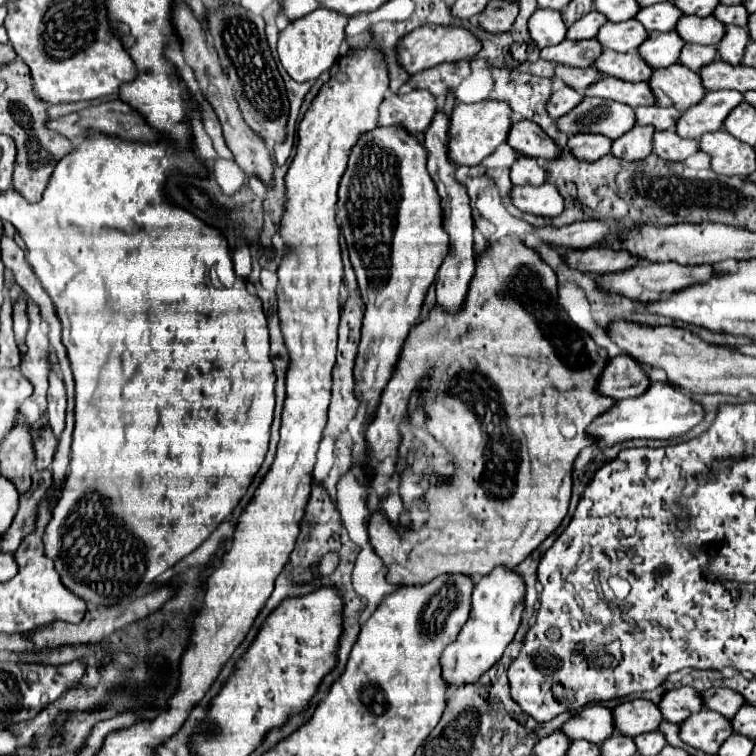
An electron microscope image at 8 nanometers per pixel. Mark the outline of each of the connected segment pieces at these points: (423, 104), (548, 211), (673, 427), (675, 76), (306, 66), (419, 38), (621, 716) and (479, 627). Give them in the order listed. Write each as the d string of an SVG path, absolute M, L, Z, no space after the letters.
M410 91L404 95L390 93L380 105L378 125L402 125L410 133L426 131L438 111L436 97L428 91Z
M544 183L540 187L514 187L512 203L524 213L540 217L556 217L564 209L562 195L552 183Z
M658 381L658 383L652 383L646 395L640 395L638 399L616 401L606 413L598 415L590 423L588 435L594 437L600 447L614 447L616 443L622 443L628 439L670 439L690 431L694 425L702 421L702 417L704 417L704 411L698 403L674 391L670 383Z
M674 63L666 69L654 69L654 75L648 83L656 95L656 105L662 107L662 99L666 99L666 103L678 111L688 111L706 95L700 75L688 67L682 67L680 63Z
M316 9L304 17L288 23L288 27L280 33L280 39L278 39L278 57L280 57L280 63L286 69L286 73L298 83L316 81L338 59L340 47L344 41L346 23L348 23L348 19L344 15L330 11L330 9Z
M424 25L408 33L400 43L398 43L398 61L402 69L406 69L410 75L436 67L446 61L460 61L460 59L470 59L478 53L478 37L464 29L464 27L442 27L442 25Z
M646 699L620 703L618 707L612 709L612 713L614 713L616 729L626 737L636 737L642 733L656 731L658 725L662 723L660 707Z
M498 567L490 575L482 577L472 591L472 607L466 625L462 627L458 639L446 647L442 653L442 677L446 685L462 687L476 683L504 653L504 649L514 639L524 611L524 581L518 573Z

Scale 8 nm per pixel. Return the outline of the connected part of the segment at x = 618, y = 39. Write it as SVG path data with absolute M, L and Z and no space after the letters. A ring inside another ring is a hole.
M628 19L622 23L602 25L596 39L602 43L604 49L628 53L628 51L636 51L640 47L640 43L646 41L646 35L648 33L642 27L642 23L638 23L636 19Z

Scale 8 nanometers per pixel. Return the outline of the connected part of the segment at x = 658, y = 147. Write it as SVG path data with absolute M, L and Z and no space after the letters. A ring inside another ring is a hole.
M656 131L654 133L654 151L668 161L684 161L698 151L696 139L682 139L676 131Z

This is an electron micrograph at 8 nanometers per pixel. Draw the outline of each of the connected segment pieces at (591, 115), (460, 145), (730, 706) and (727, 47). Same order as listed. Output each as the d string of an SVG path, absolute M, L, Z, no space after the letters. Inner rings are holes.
M584 97L584 101L576 105L570 115L558 119L556 125L568 135L602 133L610 139L618 139L636 125L636 119L634 107L626 107L624 103L614 103L610 99Z
M486 99L486 101L478 101L478 103L470 103L470 105L458 103L454 107L452 119L450 119L450 141L448 141L450 159L454 163L468 165L468 167L482 163L488 155L492 155L496 151L496 147L500 143L504 143L508 139L508 133L512 127L510 117L512 117L512 111L502 101Z
M722 687L722 689L708 689L702 693L702 701L708 709L712 711L718 711L720 715L732 719L738 709L744 705L744 699L742 695L738 695L736 691L728 689L728 687Z
M728 25L726 27L726 35L718 45L718 53L724 61L738 65L742 63L742 55L746 45L750 43L750 33L738 25Z

